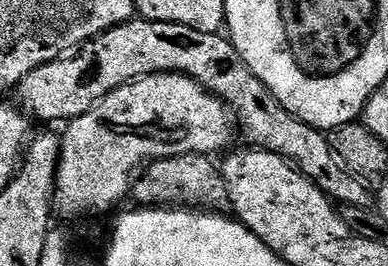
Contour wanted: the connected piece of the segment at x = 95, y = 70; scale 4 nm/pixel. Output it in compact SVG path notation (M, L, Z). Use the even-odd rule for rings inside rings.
M135 17L129 23L116 25L83 43L73 53L32 69L32 73L28 73L28 77L18 84L16 95L22 98L21 106L35 120L43 119L46 125L61 124L88 113L88 109L112 93L112 89L132 79L165 71L187 75L222 100L230 108L237 130L242 130L249 146L271 151L287 159L325 195L330 196L335 204L347 207L371 206L371 188L342 167L342 162L332 153L329 138L318 128L284 110L274 94L266 88L264 81L260 81L260 77L256 77L256 73L244 65L240 53L236 53L233 43L222 33L204 33L188 25L157 23Z

